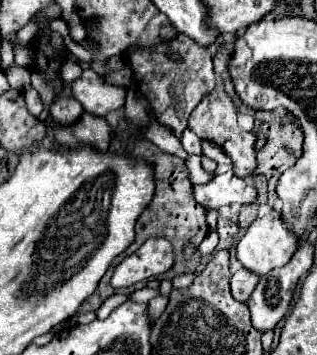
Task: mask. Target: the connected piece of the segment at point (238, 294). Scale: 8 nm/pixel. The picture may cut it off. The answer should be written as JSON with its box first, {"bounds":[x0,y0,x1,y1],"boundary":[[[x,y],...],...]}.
{"bounds":[231,268,259,302],"boundary":[[[247,268],[237,270],[231,276],[231,294],[233,294],[233,298],[239,300],[239,302],[245,302],[251,296],[251,292],[255,290],[257,282],[259,282],[259,276],[255,272],[251,272]]]}

